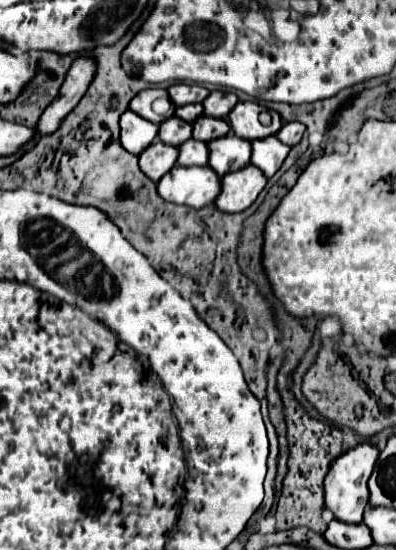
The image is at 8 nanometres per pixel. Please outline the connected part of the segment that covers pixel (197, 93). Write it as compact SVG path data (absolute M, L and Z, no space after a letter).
M184 83L172 85L172 87L168 89L168 95L170 95L170 99L172 99L172 103L174 103L176 107L190 105L190 103L202 103L208 93L210 93L210 91L204 89L202 85L184 85Z

